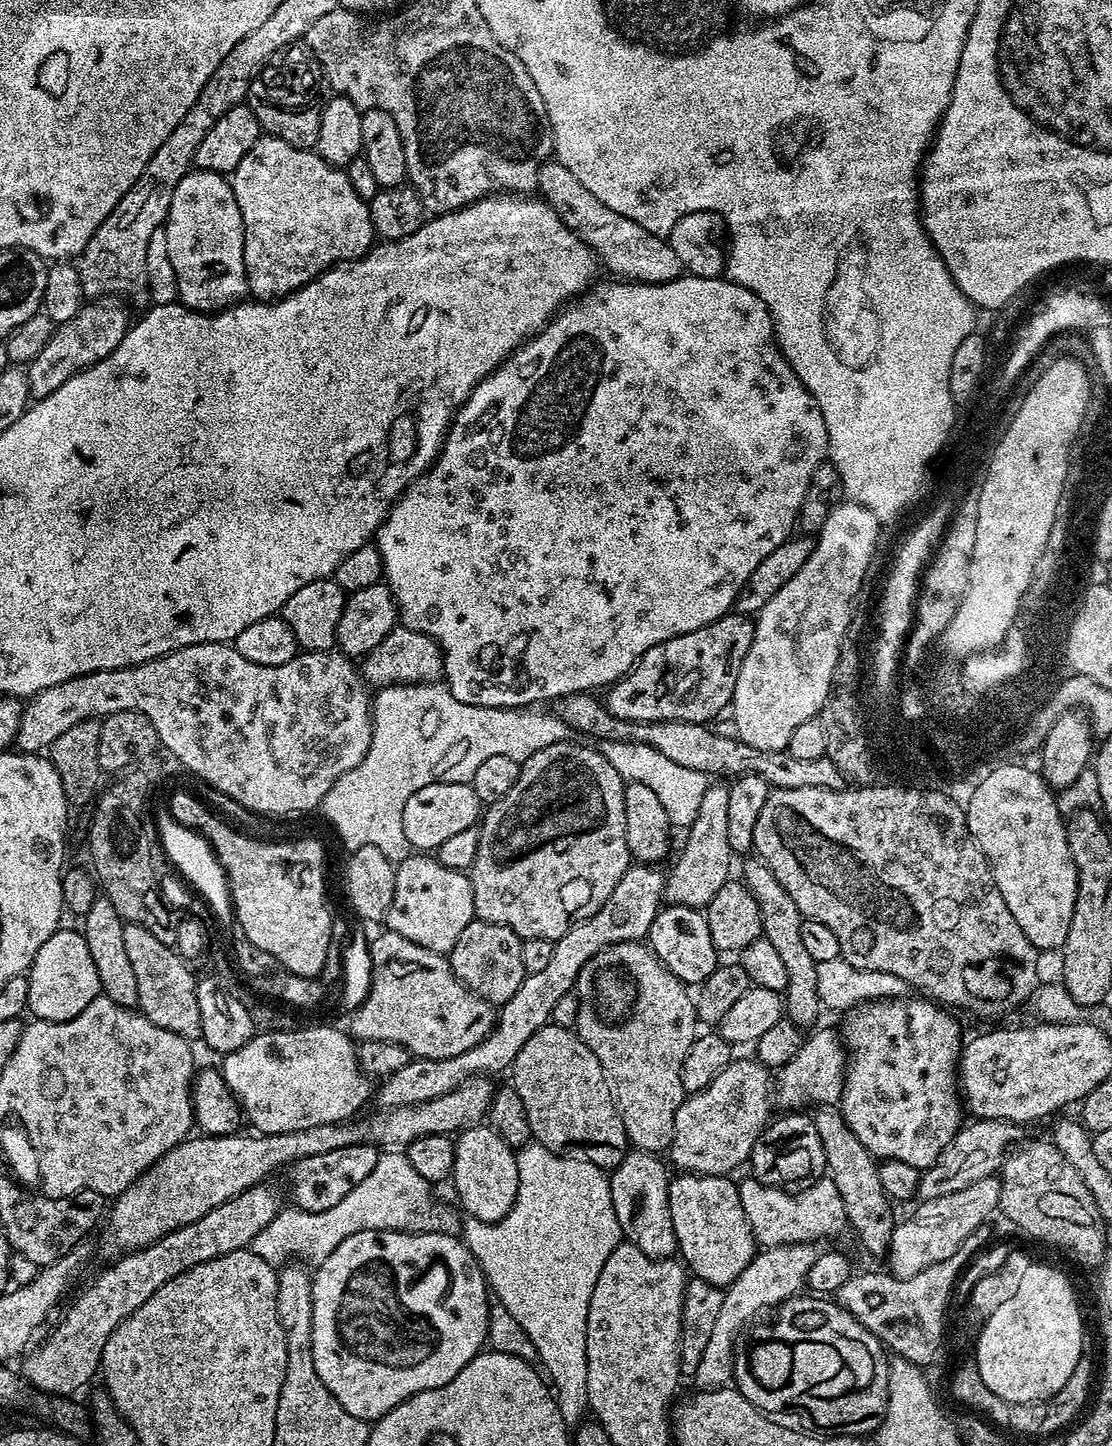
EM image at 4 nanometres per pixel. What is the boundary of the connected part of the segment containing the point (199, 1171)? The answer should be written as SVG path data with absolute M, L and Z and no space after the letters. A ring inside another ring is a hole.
M487 1075L470 1076L456 1089L433 1100L376 1110L365 1120L350 1119L343 1124L310 1126L307 1130L273 1136L193 1135L162 1154L162 1158L158 1158L126 1191L111 1201L106 1212L108 1229L104 1232L108 1248L116 1252L112 1254L127 1254L150 1246L158 1238L190 1222L198 1222L202 1214L210 1214L210 1210L222 1206L222 1202L230 1202L230 1198L250 1190L256 1184L265 1183L269 1179L267 1176L283 1164L290 1166L302 1158L342 1150L355 1144L375 1144L384 1150L400 1150L414 1142L416 1136L459 1133L487 1117L494 1091L494 1084L488 1080L491 1079Z

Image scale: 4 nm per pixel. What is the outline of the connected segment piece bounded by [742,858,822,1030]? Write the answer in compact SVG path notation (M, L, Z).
M748 858L744 864L744 876L742 883L754 894L758 902L758 910L762 918L762 936L774 946L774 951L782 957L782 963L786 966L786 978L788 985L784 988L782 999L784 1002L784 1016L796 1025L797 1029L811 1029L817 1023L822 1005L818 994L818 980L816 974L817 962L810 958L806 946L802 943L802 926L804 917L800 915L798 906L794 906L794 898L786 894L782 882L774 878L774 874L767 868L763 860Z

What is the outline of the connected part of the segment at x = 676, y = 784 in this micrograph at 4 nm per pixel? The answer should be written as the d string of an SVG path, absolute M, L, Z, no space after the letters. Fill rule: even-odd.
M604 740L599 743L600 752L603 753L607 761L617 770L618 774L623 777L626 782L640 782L644 786L650 786L650 790L661 799L662 806L666 809L666 816L670 818L673 827L684 830L692 824L694 818L697 817L699 803L705 790L708 788L710 780L704 772L690 770L689 767L679 766L670 758L666 758L664 754L654 750L653 747L646 746L645 743L634 743L629 740Z

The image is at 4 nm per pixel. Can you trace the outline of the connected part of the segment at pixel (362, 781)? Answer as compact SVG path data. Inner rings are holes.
M443 683L435 684L391 684L388 688L375 693L372 705L372 737L370 750L366 758L354 770L342 774L321 802L319 811L336 827L340 840L348 850L362 846L378 846L386 858L393 862L406 859L413 851L406 834L402 834L402 806L414 790L438 782L466 784L474 778L474 770L486 762L486 758L495 758L498 754L523 762L530 754L546 750L558 742L569 739L570 729L565 720L555 711L536 712L535 707L522 708L471 708L469 704L458 702L452 691Z

